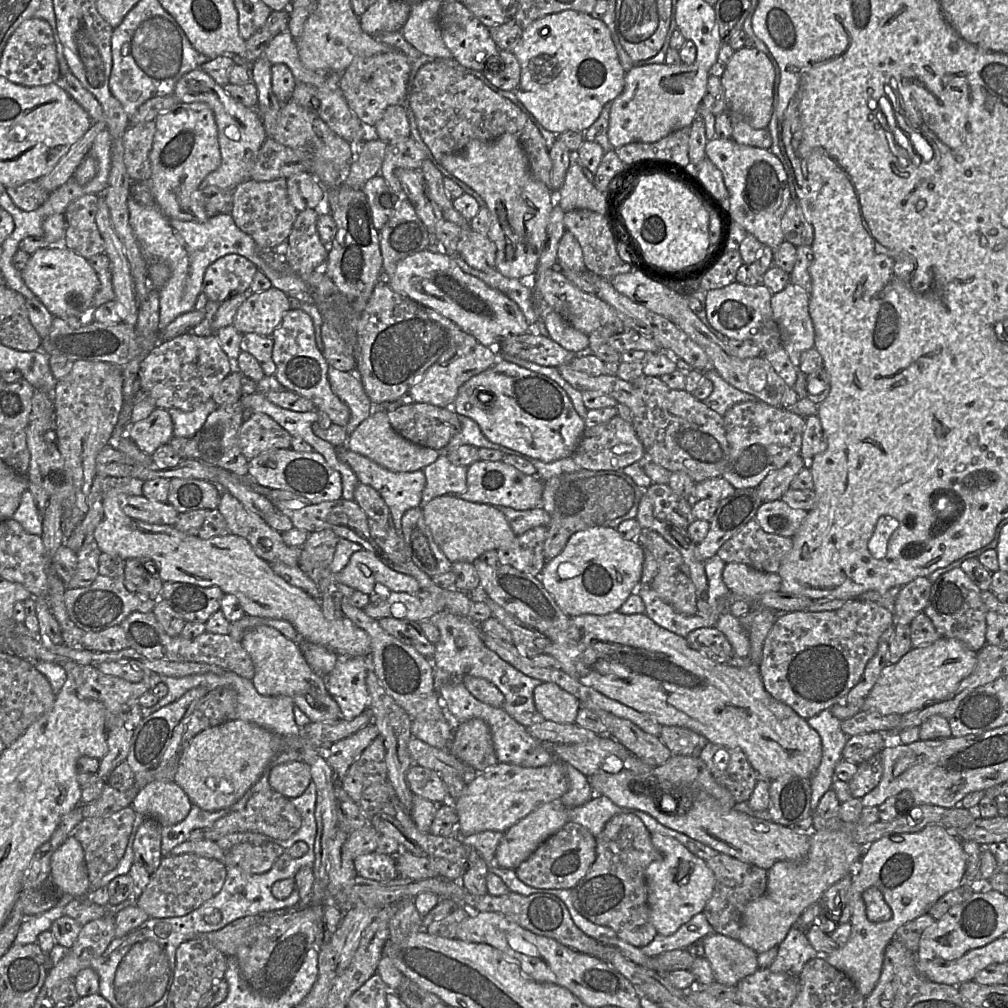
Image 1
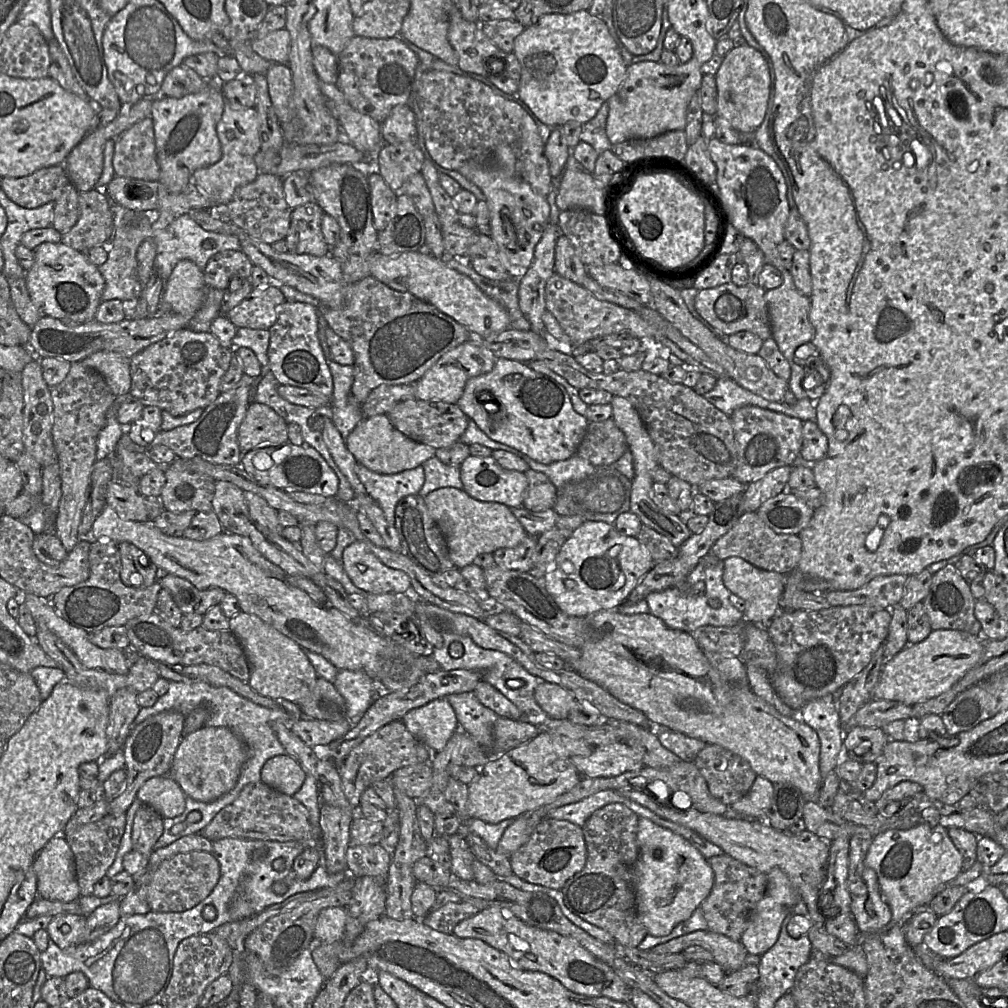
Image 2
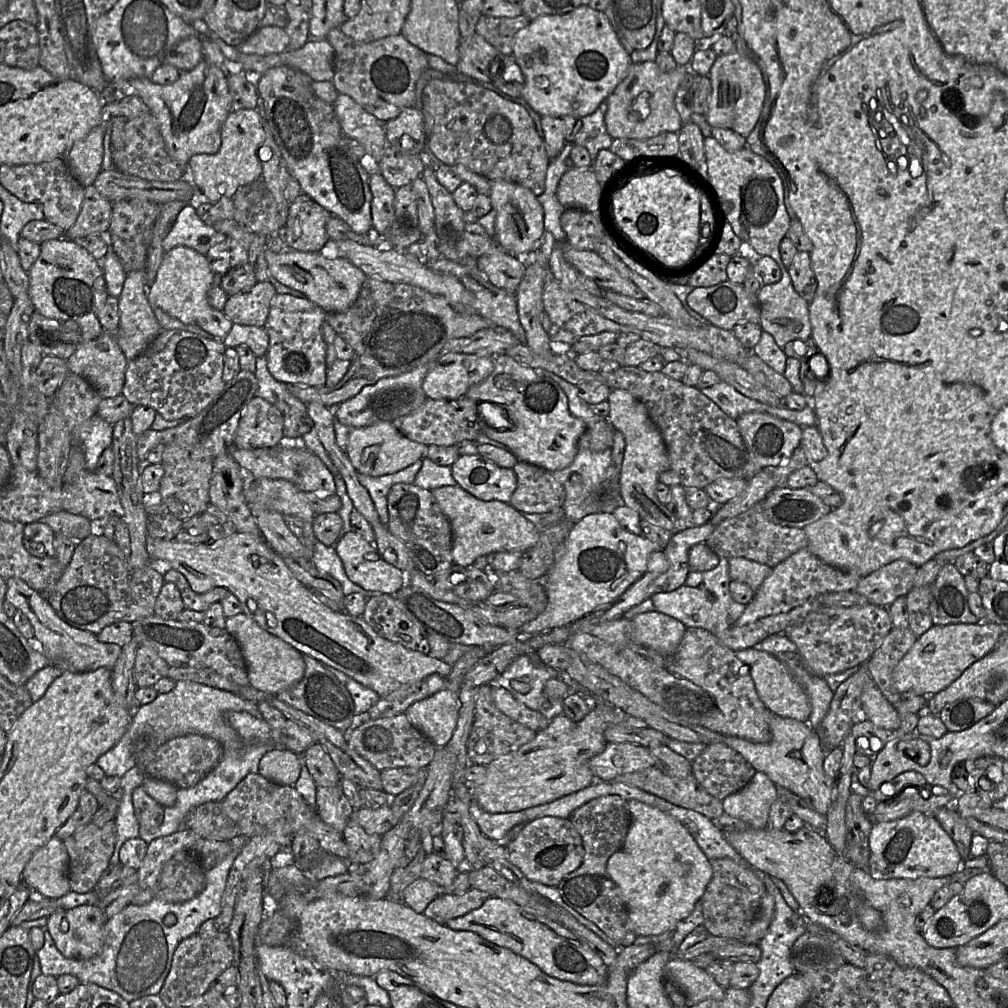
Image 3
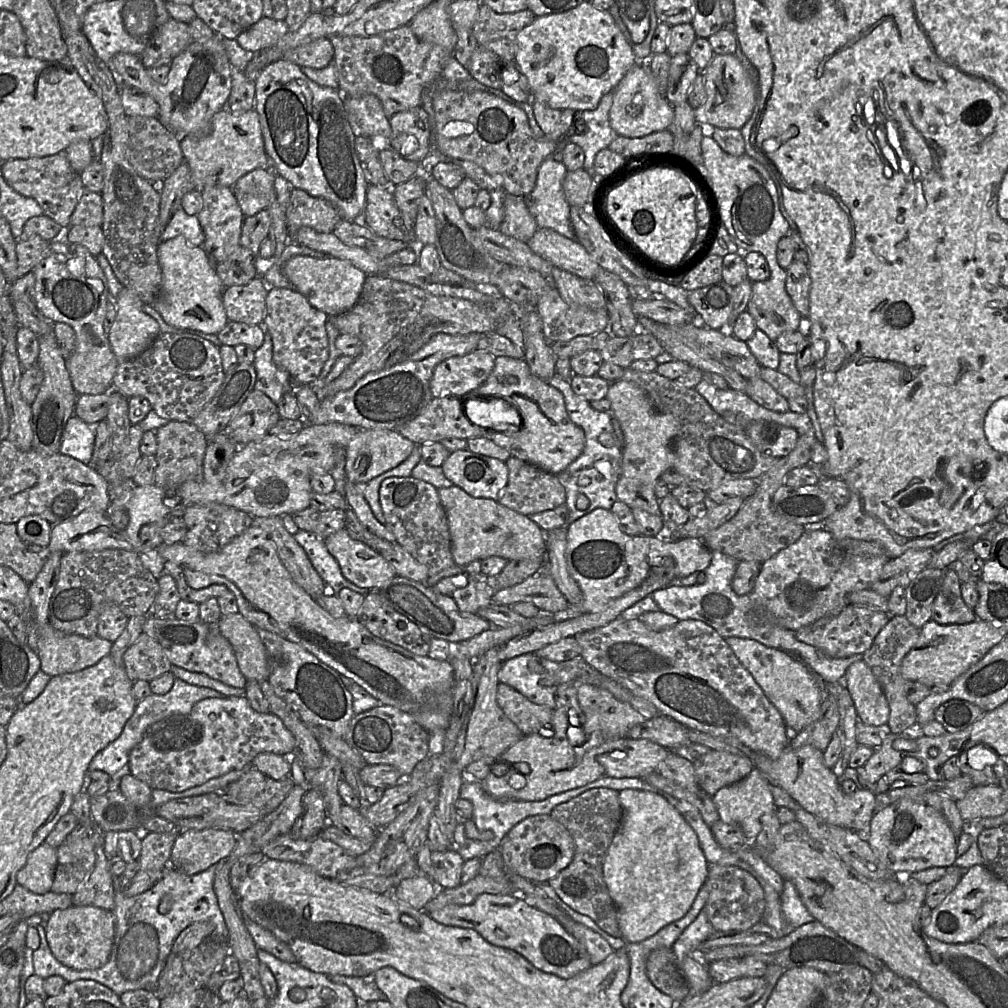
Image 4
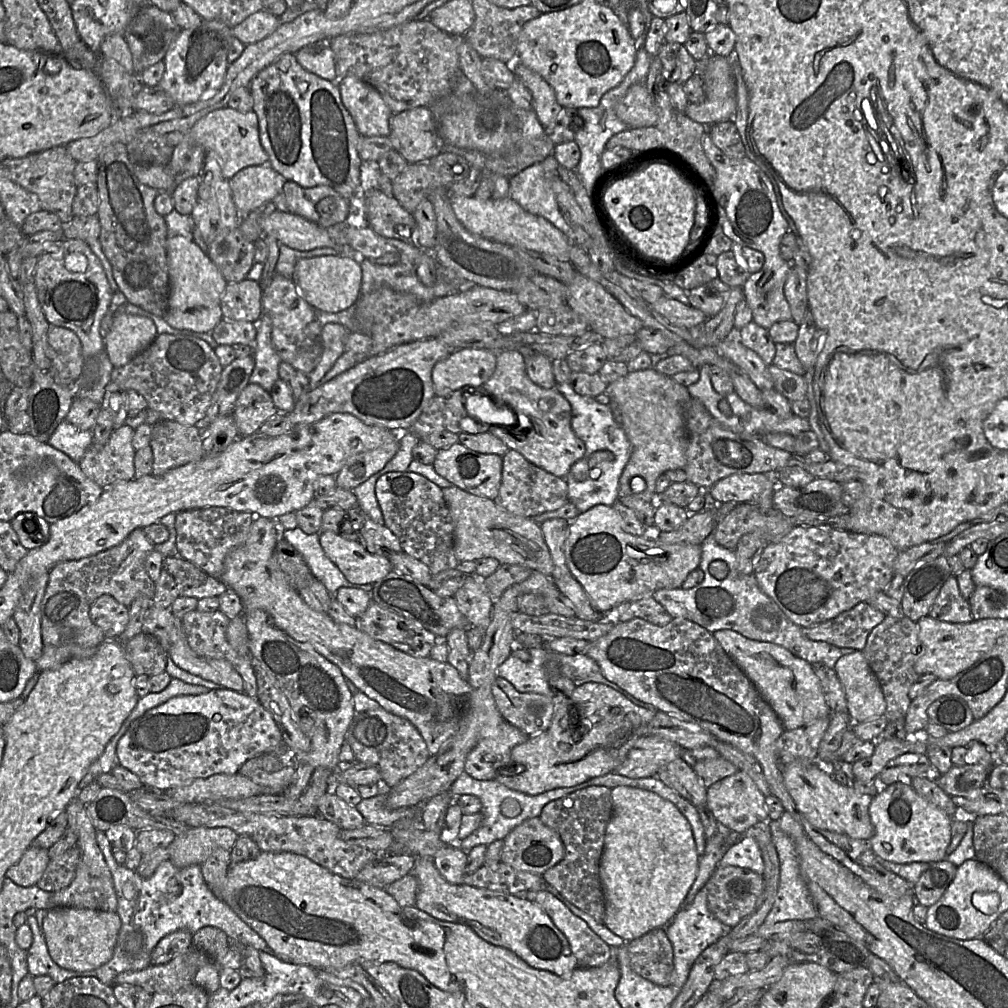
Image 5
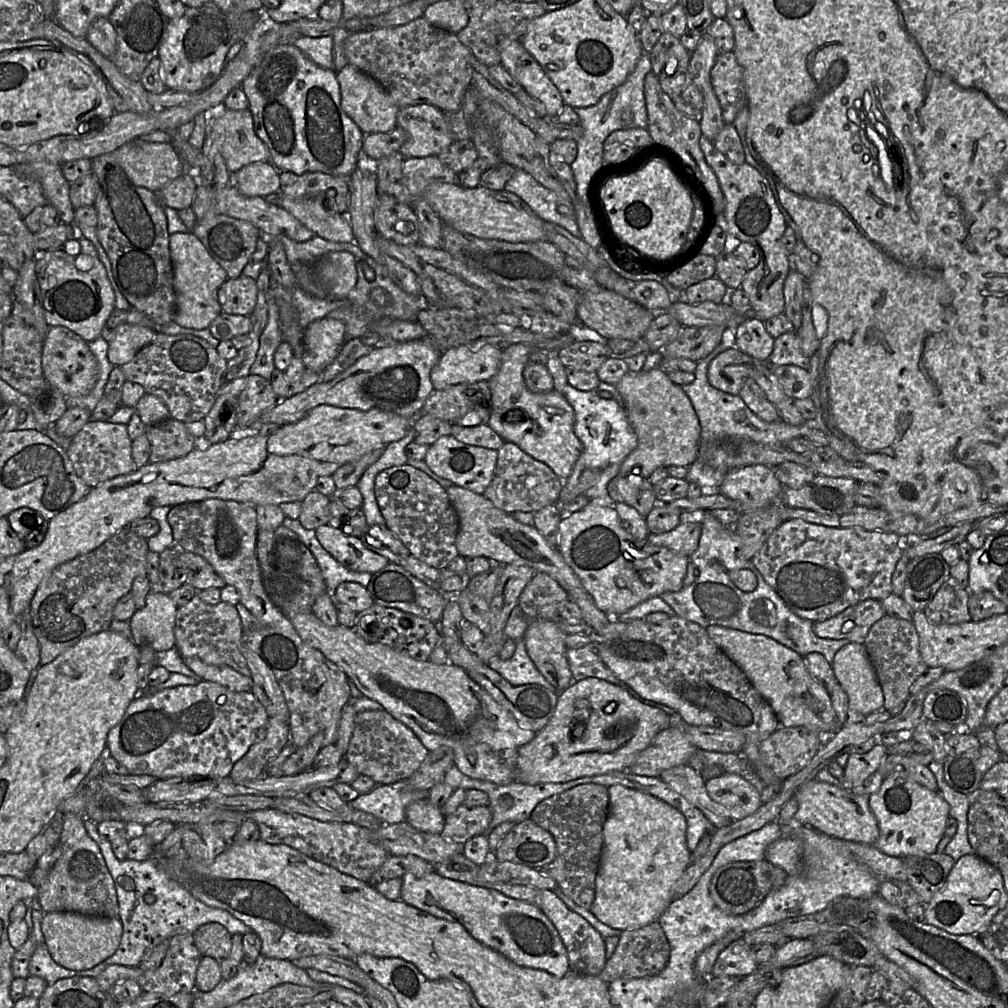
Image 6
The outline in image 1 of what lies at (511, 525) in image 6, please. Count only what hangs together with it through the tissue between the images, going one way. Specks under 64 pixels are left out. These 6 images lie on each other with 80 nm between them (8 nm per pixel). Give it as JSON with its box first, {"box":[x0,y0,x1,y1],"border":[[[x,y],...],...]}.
{"box":[422,494,516,563],"border":[[[453,494],[433,498],[422,505],[422,512],[433,539],[452,563],[473,563],[484,552],[507,546],[516,537],[499,507],[470,502]]]}

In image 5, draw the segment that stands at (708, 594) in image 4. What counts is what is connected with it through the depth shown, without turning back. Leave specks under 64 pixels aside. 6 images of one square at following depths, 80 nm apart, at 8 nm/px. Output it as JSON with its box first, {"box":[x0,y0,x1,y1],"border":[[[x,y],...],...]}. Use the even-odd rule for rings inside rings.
{"box":[652,531,854,669],"border":[[[713,531],[700,544],[701,560],[699,569],[703,571],[703,580],[690,589],[659,589],[652,596],[673,618],[690,620],[711,633],[718,630],[733,630],[746,638],[769,642],[784,647],[795,656],[813,665],[821,663],[834,669],[837,660],[854,649],[839,648],[823,641],[813,641],[806,637],[803,629],[793,623],[780,607],[761,591],[754,574],[742,575],[738,570],[735,550],[718,544]],[[714,560],[722,560],[728,566],[728,574],[718,580],[709,572],[709,565]]]}

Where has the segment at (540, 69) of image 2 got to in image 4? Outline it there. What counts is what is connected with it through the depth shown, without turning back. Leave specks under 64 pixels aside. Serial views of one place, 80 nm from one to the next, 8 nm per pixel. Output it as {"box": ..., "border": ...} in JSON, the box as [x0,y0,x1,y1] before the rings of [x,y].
{"box":[514,2,635,110],"border":[[[583,2],[565,12],[536,17],[522,28],[515,40],[514,62],[528,80],[531,98],[550,108],[595,110],[601,98],[612,91],[635,64],[632,46],[626,41],[608,10]]]}

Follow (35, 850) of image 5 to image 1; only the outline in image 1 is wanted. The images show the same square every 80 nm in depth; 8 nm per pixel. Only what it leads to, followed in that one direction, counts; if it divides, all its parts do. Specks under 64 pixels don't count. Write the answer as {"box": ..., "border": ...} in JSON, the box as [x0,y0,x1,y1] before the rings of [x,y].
{"box":[50,836,89,898],"border":[[[70,836],[51,856],[50,878],[67,894],[81,898],[89,892],[89,878],[80,842]]]}

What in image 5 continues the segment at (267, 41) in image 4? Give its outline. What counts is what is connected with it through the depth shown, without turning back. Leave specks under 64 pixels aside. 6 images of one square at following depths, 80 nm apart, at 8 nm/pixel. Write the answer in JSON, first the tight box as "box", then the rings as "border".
{"box":[232,9,281,45],"border":[[[264,9],[245,18],[232,28],[232,35],[244,45],[258,42],[272,34],[281,24],[278,17]]]}

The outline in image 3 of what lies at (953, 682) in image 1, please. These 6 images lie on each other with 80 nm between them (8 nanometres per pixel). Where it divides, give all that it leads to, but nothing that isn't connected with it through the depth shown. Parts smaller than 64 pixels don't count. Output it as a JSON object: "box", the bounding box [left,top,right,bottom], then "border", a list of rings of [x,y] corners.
{"box":[892,621,1004,696],"border":[[[989,621],[974,624],[933,624],[903,656],[892,672],[892,683],[899,693],[914,692],[930,696],[947,688],[974,662],[988,654],[997,644],[1004,627]]]}

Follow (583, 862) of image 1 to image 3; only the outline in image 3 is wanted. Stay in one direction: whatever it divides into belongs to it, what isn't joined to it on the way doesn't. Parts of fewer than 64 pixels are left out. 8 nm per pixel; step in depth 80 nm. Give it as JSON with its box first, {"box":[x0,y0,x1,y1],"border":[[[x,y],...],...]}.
{"box":[505,816,584,887],"border":[[[546,816],[523,825],[520,832],[505,844],[513,865],[530,881],[557,887],[561,880],[582,863],[584,847],[581,835],[568,818]]]}

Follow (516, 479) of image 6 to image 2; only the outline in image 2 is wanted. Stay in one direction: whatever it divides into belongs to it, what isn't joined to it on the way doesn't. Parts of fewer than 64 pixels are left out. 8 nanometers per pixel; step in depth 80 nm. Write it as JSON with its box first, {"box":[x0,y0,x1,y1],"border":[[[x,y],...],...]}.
{"box":[522,468,557,512],"border":[[[530,468],[524,474],[528,484],[522,507],[534,512],[552,509],[557,499],[557,487],[542,472]]]}

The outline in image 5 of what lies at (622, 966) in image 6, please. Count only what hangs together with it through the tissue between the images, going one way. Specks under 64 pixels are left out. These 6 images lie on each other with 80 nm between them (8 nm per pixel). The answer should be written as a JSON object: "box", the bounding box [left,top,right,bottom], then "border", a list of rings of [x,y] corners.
{"box":[625,928,673,986],"border":[[[655,928],[625,944],[630,967],[636,974],[659,986],[672,983],[673,946],[662,928]]]}

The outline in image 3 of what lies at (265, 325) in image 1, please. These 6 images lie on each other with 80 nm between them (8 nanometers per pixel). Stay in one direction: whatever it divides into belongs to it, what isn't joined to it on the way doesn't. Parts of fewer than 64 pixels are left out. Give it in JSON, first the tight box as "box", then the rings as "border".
{"box":[223,282,276,327],"border":[[[256,282],[247,292],[228,296],[223,313],[233,324],[264,327],[268,318],[271,299],[276,293],[275,287],[270,282]]]}

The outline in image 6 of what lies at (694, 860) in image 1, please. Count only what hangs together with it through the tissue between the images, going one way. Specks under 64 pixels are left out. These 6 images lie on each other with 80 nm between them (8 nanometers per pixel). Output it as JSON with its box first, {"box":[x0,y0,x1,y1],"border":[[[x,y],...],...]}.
{"box":[590,785,691,931],"border":[[[622,785],[608,787],[609,811],[603,827],[603,847],[595,882],[595,899],[590,911],[604,924],[620,931],[638,929],[660,916],[672,902],[672,889],[691,864],[686,844],[685,817],[662,800]]]}

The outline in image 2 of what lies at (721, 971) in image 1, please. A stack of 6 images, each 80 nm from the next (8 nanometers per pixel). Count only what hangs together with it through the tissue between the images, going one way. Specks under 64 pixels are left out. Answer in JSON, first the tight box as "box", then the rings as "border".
{"box":[650,931,748,973],"border":[[[695,931],[659,944],[650,950],[657,955],[681,953],[690,946],[700,946],[707,949],[726,973],[739,970],[746,963],[748,951],[741,942],[734,941],[725,935],[711,931]]]}

